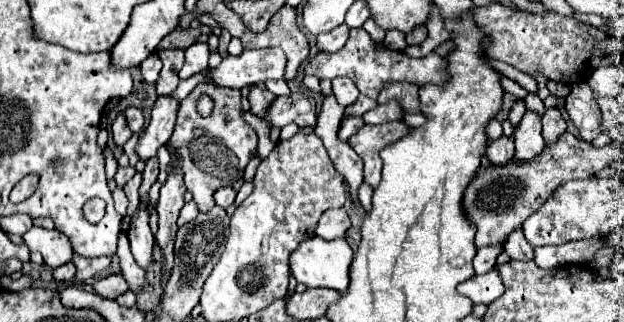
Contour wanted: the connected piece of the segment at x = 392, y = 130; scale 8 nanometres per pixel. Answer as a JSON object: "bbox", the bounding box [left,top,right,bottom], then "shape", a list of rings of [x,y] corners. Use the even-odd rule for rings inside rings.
{"bbox":[348,120,412,188],"shape":[[[404,120],[386,122],[386,124],[364,124],[354,136],[350,136],[348,144],[356,150],[356,154],[364,160],[364,178],[366,182],[376,188],[382,180],[382,160],[380,150],[398,138],[406,136],[412,126],[408,126]]]}

